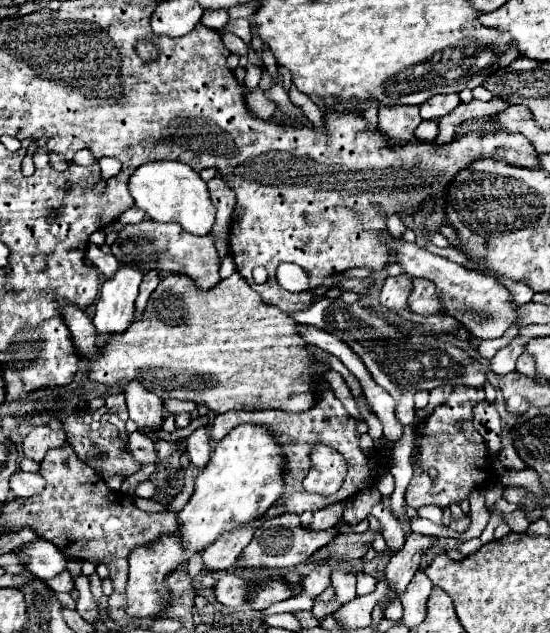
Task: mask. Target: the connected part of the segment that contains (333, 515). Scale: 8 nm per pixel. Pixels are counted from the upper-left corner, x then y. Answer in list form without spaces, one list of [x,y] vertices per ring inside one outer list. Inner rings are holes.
[[[343,502],[331,506],[331,508],[317,510],[317,512],[313,514],[311,522],[309,522],[305,528],[307,528],[307,530],[327,530],[327,528],[333,528],[341,514],[343,514]]]

